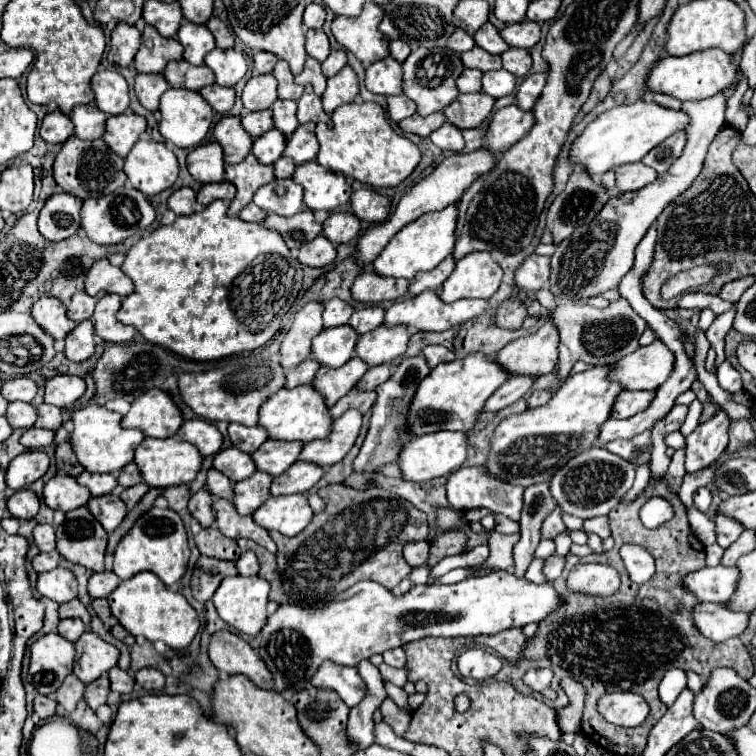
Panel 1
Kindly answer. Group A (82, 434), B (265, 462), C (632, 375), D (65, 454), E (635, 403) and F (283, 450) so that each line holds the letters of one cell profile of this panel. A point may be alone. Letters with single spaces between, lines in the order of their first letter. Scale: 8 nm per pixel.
A
B F
C
D
E

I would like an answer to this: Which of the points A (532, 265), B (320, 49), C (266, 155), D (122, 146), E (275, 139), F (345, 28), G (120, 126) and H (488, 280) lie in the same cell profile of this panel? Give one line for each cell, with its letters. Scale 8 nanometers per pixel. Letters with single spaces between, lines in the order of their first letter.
A
B
C E
D G
F
H

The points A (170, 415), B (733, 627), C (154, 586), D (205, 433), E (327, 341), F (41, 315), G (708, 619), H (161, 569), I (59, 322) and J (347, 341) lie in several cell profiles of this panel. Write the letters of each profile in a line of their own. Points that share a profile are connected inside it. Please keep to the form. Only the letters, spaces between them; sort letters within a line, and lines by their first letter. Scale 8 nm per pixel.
A
B G
C
D
E J
F I
H

